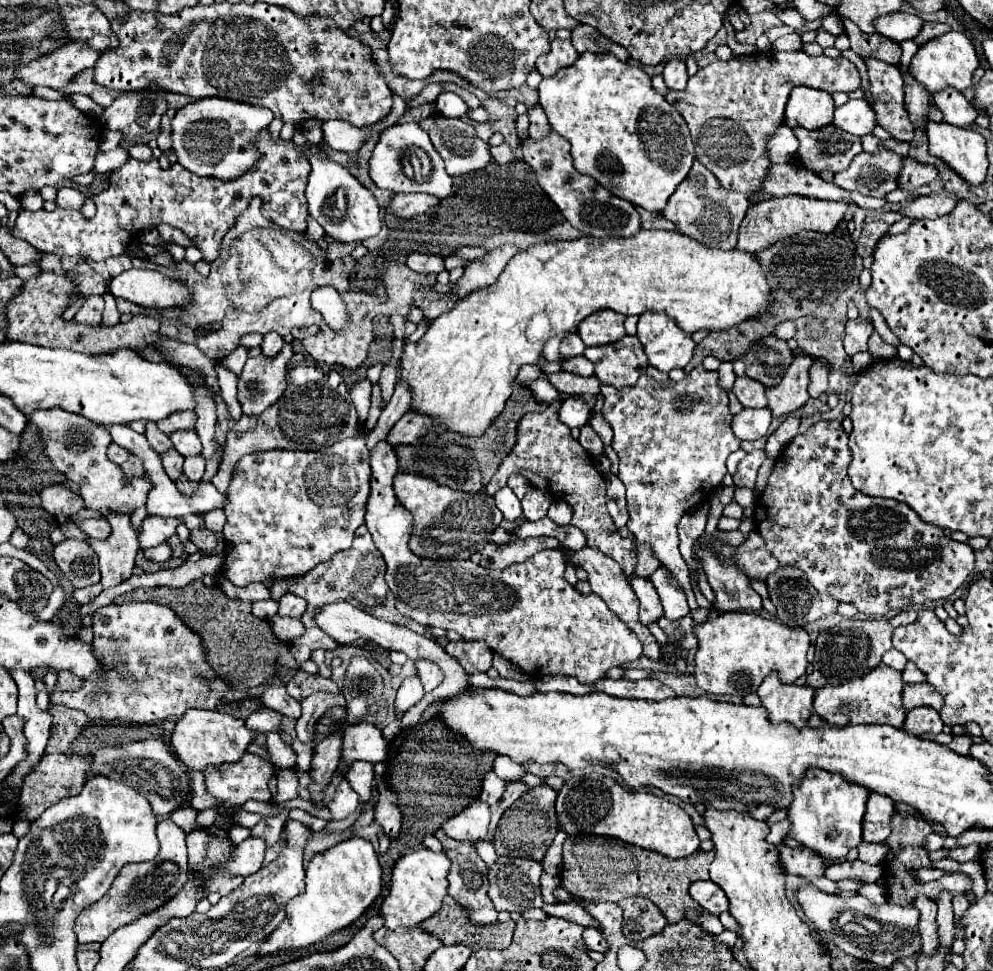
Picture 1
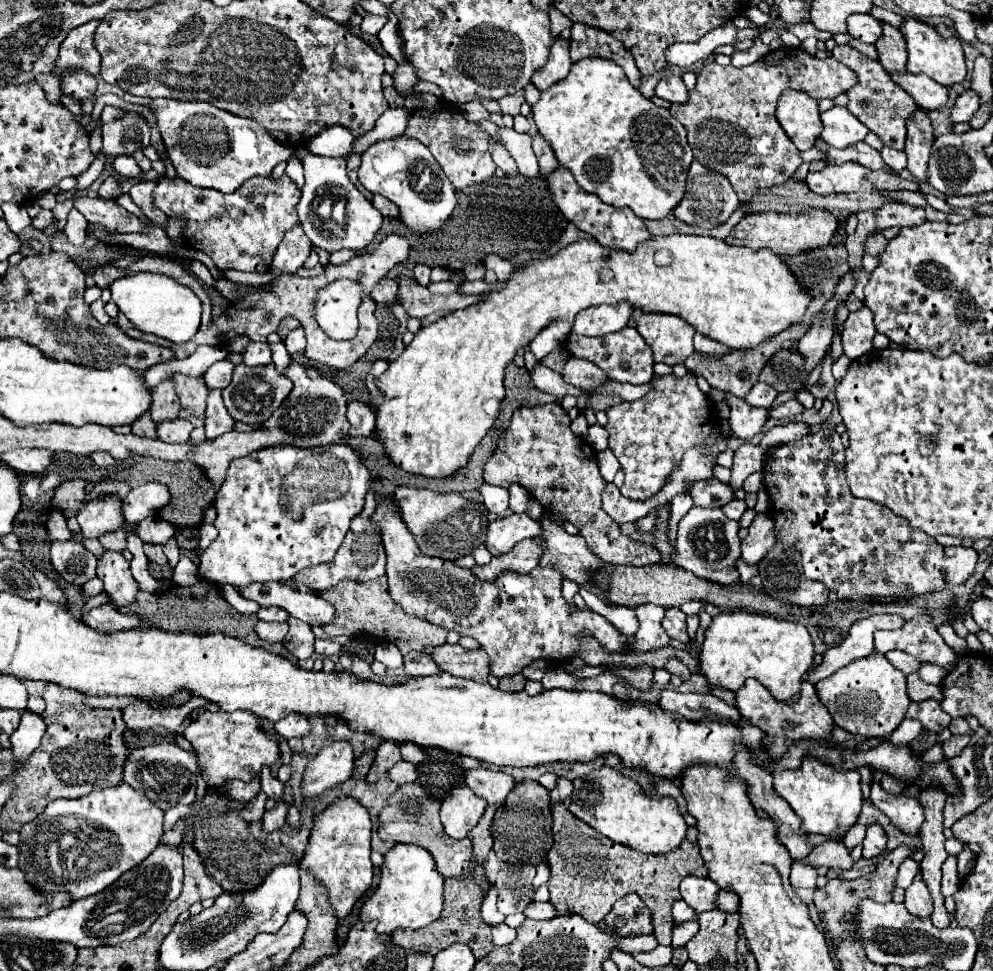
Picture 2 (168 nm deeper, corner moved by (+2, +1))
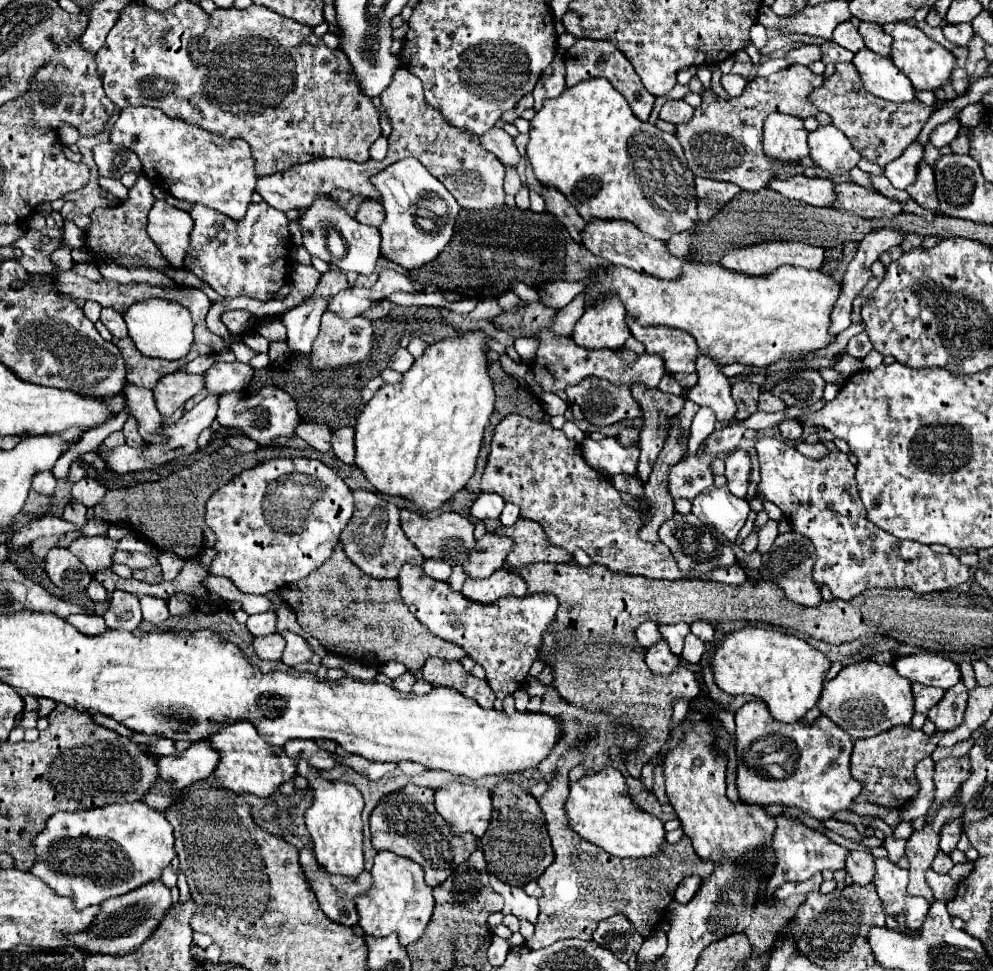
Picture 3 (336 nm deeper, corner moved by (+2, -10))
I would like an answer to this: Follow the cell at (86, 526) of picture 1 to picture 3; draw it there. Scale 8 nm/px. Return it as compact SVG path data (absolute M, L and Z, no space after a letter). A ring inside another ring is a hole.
M116 551L112 555L112 561L114 563L124 563L128 565L130 569L146 569L146 567L152 567L158 563L158 551L152 551L150 555L148 553L126 553L126 551Z

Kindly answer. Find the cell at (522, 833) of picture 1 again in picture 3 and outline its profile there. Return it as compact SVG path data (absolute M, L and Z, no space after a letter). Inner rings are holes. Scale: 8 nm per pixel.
M502 781L492 791L492 821L482 837L482 849L488 871L514 887L524 887L526 883L536 881L554 861L546 819L538 801L520 787L514 787L512 781Z

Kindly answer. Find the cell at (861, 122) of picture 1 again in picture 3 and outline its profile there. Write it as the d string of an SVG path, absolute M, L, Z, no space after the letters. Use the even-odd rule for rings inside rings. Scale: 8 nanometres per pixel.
M832 123L820 125L816 131L812 131L808 135L808 145L812 161L828 173L844 175L860 161L860 153L852 149L848 137L844 137L844 133L840 133L840 129L836 129Z

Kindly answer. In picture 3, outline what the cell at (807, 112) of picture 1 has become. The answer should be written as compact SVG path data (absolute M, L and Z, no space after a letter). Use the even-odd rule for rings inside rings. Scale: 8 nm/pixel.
M772 113L764 121L764 153L780 161L808 157L808 131L800 117Z

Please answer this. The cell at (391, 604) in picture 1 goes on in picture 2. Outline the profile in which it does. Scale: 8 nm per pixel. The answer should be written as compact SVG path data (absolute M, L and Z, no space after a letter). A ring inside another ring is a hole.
M376 578L370 582L354 582L354 580L342 580L338 582L338 586L324 590L318 594L320 598L324 598L326 602L330 602L336 610L336 616L330 624L322 624L324 632L328 636L374 636L378 640L386 640L392 642L400 648L400 652L406 656L412 650L420 648L436 648L440 644L446 642L448 638L448 630L434 626L432 622L426 622L418 616L408 616L388 594L388 584L386 578Z

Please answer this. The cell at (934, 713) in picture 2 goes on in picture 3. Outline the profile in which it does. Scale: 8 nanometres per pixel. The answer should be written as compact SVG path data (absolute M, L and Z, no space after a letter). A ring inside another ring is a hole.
M960 681L952 689L948 689L938 705L934 705L928 711L928 719L936 725L938 731L946 729L956 729L956 725L962 723L964 719L964 709L966 709L966 699L968 699L968 689Z

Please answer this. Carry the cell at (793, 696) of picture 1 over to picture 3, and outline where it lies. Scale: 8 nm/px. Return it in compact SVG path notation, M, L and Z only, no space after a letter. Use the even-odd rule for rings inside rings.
M748 701L736 711L736 739L736 783L746 803L798 807L810 817L826 821L840 811L850 811L862 791L862 783L850 775L852 737L824 715L814 725L782 723L768 713L764 701Z

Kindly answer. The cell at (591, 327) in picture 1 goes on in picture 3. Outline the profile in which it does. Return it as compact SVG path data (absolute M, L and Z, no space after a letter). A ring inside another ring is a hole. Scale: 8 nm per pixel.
M606 297L586 307L572 339L584 349L620 349L630 335L624 305L616 297Z

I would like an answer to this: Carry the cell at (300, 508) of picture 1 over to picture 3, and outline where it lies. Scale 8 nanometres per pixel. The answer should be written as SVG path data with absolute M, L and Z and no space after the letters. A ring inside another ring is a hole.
M272 459L240 473L224 487L220 487L208 501L206 525L216 533L216 555L210 565L210 575L228 577L244 593L272 593L280 591L292 581L304 579L312 569L318 569L332 557L344 525L354 513L352 491L336 469L318 459Z

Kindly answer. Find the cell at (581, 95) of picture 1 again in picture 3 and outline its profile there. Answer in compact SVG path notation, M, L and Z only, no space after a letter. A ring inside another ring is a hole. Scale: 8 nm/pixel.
M588 79L568 87L558 99L544 101L544 107L530 121L530 143L526 155L542 185L556 187L578 213L590 219L626 219L632 221L642 233L668 241L672 235L692 229L696 225L696 191L694 173L688 169L682 145L676 135L656 129L656 125L640 121L624 95L612 89L610 81Z

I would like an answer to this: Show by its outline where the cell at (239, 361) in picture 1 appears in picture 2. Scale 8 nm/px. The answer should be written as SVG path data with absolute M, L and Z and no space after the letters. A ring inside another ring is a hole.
M220 360L220 362L212 364L204 372L204 382L206 382L208 390L224 390L232 380L232 370L234 370L234 364L230 364L228 360Z

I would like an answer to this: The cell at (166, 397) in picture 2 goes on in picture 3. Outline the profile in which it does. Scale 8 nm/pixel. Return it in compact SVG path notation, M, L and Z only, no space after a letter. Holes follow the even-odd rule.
M182 371L164 375L154 387L154 401L162 417L172 417L190 397L194 397L204 387L204 373L188 375Z

